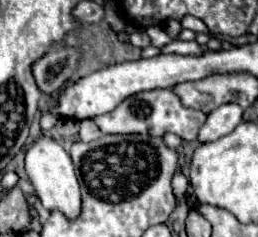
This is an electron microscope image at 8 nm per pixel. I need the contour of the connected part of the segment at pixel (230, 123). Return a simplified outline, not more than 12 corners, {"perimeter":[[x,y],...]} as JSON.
{"perimeter":[[223,104],[207,116],[199,142],[214,142],[241,122],[241,106]]}

